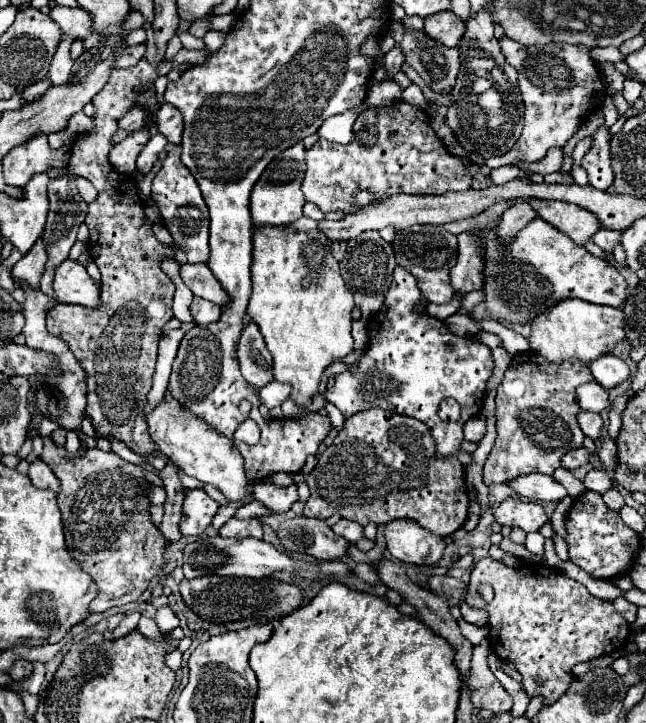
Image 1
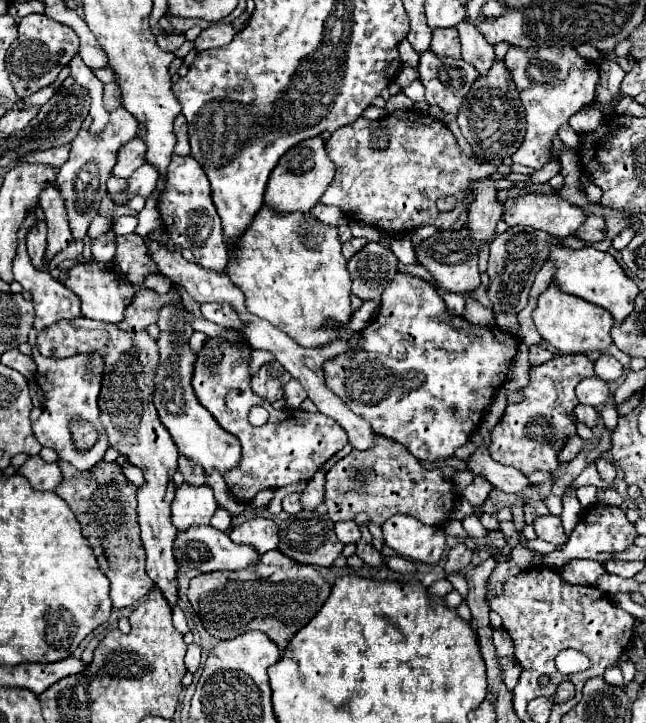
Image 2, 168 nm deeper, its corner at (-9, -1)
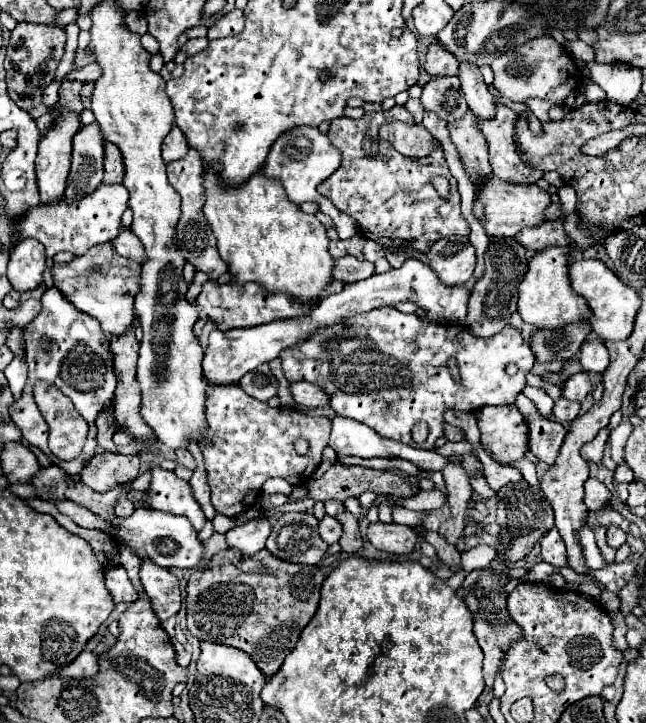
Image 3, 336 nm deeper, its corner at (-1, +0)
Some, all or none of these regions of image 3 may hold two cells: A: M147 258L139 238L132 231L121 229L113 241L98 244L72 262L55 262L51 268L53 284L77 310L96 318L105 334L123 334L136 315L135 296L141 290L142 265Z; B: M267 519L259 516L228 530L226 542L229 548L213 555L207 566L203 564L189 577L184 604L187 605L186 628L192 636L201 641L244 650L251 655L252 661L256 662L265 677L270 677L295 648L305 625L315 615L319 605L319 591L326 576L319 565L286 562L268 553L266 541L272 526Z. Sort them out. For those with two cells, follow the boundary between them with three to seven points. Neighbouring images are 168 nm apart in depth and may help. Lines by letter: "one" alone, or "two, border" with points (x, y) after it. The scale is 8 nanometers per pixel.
A: two, border (112, 241), (111, 244), (119, 254), (142, 264)
B: two, border (265, 547), (251, 555), (240, 553), (236, 549), (228, 549)

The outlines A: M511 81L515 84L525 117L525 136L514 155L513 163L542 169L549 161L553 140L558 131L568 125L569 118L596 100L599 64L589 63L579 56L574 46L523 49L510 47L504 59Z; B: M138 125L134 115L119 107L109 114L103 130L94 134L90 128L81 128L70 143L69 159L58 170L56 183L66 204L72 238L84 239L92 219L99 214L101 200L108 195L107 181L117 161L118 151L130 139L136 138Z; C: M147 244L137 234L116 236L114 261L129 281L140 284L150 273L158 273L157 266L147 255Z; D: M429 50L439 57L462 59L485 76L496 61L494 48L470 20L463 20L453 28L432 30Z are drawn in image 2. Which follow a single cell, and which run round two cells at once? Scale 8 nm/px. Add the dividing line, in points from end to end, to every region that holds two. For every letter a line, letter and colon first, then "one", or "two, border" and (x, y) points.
A: one
B: one
C: one
D: two, border (456, 27), (459, 43), (462, 58)

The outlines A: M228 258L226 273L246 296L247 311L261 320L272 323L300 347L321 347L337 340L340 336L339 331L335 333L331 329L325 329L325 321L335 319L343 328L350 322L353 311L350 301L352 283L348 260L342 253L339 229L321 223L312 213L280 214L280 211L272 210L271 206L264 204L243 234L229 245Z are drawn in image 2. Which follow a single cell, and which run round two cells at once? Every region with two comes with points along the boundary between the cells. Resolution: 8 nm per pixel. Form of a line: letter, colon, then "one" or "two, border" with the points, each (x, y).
A: one

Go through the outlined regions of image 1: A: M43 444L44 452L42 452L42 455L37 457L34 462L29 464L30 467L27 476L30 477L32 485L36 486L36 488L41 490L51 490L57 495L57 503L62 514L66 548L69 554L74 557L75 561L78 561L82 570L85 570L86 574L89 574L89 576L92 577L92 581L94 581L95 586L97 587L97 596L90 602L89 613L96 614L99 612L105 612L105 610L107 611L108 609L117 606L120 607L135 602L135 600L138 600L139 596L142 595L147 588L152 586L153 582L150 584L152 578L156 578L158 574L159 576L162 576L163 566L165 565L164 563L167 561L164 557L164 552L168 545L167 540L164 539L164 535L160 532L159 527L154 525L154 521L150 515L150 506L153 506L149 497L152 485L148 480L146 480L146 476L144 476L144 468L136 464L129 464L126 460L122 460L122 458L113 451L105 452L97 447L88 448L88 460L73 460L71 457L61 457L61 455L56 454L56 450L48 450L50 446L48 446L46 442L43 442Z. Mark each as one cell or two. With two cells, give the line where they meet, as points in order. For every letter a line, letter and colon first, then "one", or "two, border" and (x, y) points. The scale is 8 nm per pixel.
A: two, border (40, 457), (59, 481), (60, 489), (57, 495)

